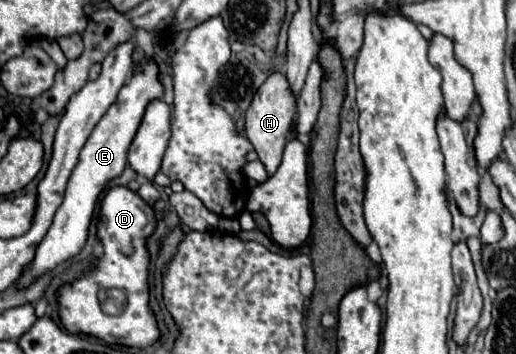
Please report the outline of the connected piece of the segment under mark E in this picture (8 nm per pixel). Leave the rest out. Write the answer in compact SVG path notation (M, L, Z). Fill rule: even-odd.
M142 57L140 61L134 63L132 75L122 85L116 101L102 115L102 119L94 127L92 135L88 137L84 149L80 151L78 165L74 167L74 171L70 175L66 195L64 195L64 201L62 201L62 205L58 207L58 211L54 215L54 223L48 229L42 243L38 245L32 265L18 279L18 283L16 283L18 287L30 285L38 275L42 275L42 273L54 269L58 263L64 263L66 259L74 257L84 247L86 237L88 237L88 227L90 227L92 213L94 213L96 199L98 199L100 191L104 189L104 185L110 179L118 177L124 171L128 147L130 147L130 143L132 143L132 139L134 139L134 135L136 135L136 131L142 123L142 117L144 117L144 111L146 111L148 103L154 101L154 99L162 99L162 97L164 97L164 85L160 83L158 63L152 57Z

